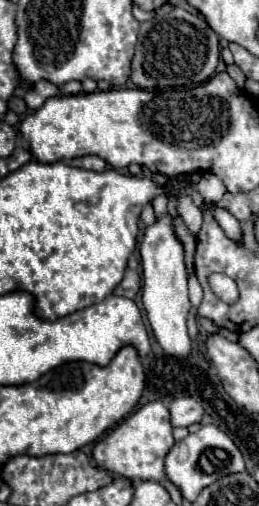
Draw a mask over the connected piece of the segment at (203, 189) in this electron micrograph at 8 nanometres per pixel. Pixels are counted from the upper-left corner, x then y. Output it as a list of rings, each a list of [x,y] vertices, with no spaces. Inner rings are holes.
[[[203,174],[199,184],[197,184],[197,192],[203,196],[205,202],[211,204],[211,202],[219,202],[227,190],[225,190],[223,182],[215,174],[213,176],[211,174]]]

